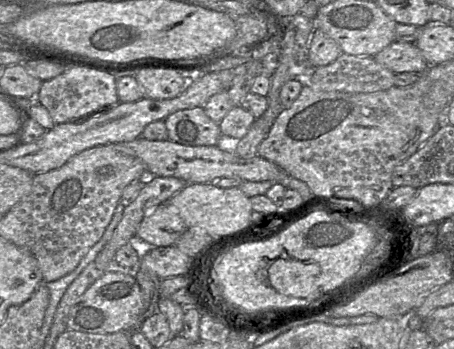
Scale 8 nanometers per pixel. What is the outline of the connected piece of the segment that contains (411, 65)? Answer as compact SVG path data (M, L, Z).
M394 41L377 53L374 59L395 74L416 73L420 75L430 67L414 43Z

